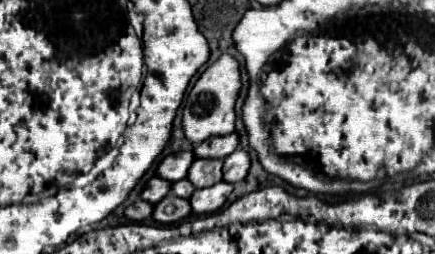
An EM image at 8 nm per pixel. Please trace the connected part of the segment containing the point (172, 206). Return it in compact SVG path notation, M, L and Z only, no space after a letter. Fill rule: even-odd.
M167 194L161 202L153 206L151 218L159 224L175 224L191 216L191 206L189 200L185 198L173 198L173 194Z

